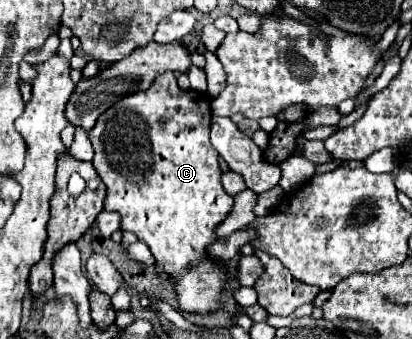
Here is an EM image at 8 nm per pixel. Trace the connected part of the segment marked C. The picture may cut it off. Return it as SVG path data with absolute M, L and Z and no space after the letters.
M165 72L157 76L149 90L129 92L109 106L89 130L95 148L93 166L107 186L103 208L121 216L121 228L135 232L155 256L157 268L175 280L179 306L183 312L209 314L219 308L219 296L225 284L223 264L207 256L207 246L217 240L217 224L231 212L233 198L221 186L219 154L209 142L211 102L209 96L195 90L181 90L177 76Z

